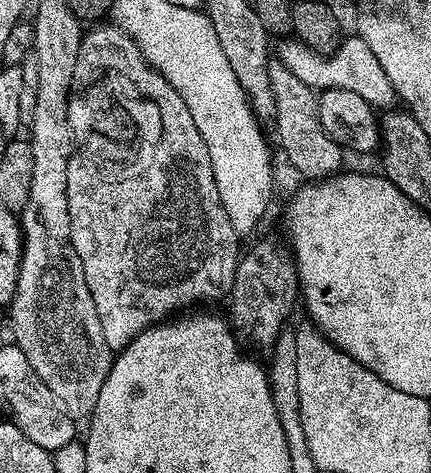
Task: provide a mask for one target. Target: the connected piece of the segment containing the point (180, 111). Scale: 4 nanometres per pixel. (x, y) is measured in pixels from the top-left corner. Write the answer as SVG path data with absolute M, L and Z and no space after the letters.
M102 22L91 28L94 29L91 32L89 29L83 35L80 50L76 54L76 74L68 102L68 122L74 135L74 152L68 162L70 241L80 258L80 266L84 266L84 282L88 282L88 294L92 294L92 302L96 302L96 314L100 314L100 330L104 330L104 342L108 342L112 350L121 350L129 346L139 332L154 324L163 323L183 310L205 305L202 304L205 300L229 297L240 259L240 237L232 222L228 222L228 210L224 210L224 202L220 202L220 194L216 190L208 146L204 146L204 138L200 138L200 130L196 130L192 114L188 114L184 98L180 98L177 90L142 57L136 42L123 28L110 22Z

